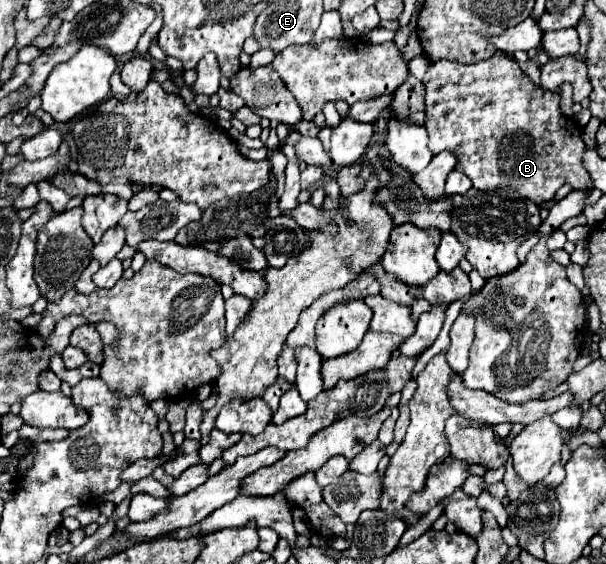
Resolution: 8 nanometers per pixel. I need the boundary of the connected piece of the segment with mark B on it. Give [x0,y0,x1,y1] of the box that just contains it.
[423,53,589,205]

